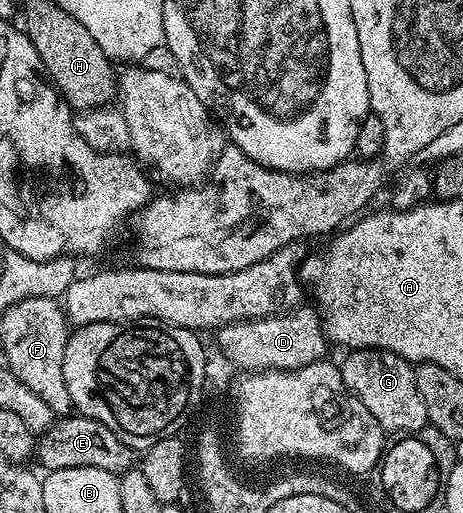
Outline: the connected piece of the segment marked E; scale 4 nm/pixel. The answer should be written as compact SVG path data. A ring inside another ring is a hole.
M65 416L54 421L53 427L46 434L40 435L35 442L35 458L45 465L46 471L63 468L103 468L115 475L122 475L134 469L135 451L127 445L120 434L111 432L99 420L80 416Z

